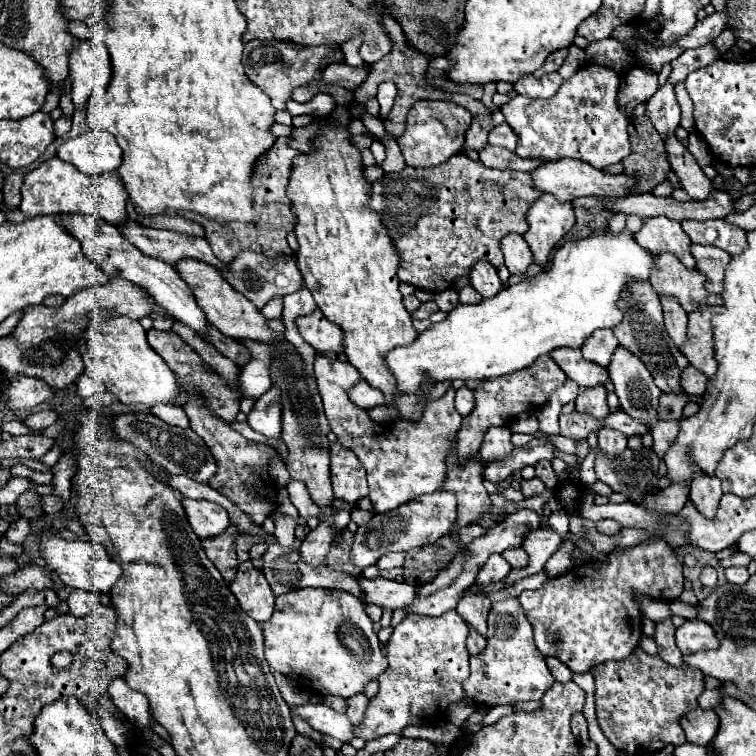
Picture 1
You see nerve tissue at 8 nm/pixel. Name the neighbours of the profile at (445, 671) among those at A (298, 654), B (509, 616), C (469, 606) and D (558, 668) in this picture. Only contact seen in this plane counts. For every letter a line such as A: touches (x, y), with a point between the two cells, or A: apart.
A: touches (387, 663)
B: touches (465, 678)
C: touches (461, 616)
D: apart

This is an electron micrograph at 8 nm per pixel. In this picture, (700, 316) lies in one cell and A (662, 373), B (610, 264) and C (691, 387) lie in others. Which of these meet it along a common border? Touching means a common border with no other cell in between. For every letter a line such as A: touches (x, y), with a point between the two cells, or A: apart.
A: touches (683, 355)
B: apart
C: touches (698, 370)

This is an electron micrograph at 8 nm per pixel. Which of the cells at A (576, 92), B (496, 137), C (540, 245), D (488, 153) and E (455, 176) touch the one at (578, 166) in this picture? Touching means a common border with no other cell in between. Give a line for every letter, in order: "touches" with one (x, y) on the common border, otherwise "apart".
A: touches (579, 159)
B: apart
C: touches (557, 198)
D: touches (539, 166)
E: touches (535, 184)

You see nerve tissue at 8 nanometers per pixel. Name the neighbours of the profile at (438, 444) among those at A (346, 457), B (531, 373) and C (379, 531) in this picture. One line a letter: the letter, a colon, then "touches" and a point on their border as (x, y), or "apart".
A: touches (360, 464)
B: touches (458, 431)
C: touches (407, 501)

